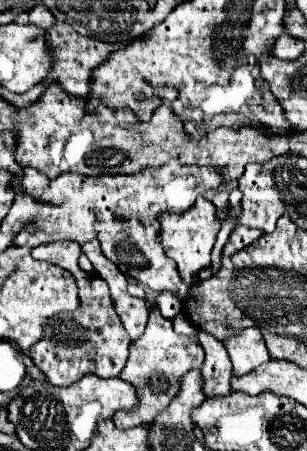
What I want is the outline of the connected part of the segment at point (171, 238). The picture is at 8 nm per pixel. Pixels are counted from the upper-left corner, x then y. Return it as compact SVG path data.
M198 198L192 208L188 208L182 214L172 214L172 212L162 212L158 216L160 222L160 236L162 236L162 246L168 258L172 258L178 264L178 272L184 280L186 286L190 286L198 272L204 266L210 266L210 252L216 242L216 234L220 230L220 222L216 220L216 208L210 200Z

